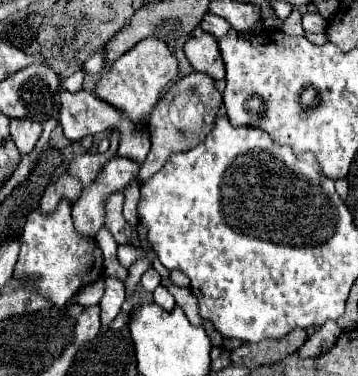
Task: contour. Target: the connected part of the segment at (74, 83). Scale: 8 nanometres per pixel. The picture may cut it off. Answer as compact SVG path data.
M77 71L70 77L66 78L61 86L70 92L76 92L82 89L84 73L82 71Z

